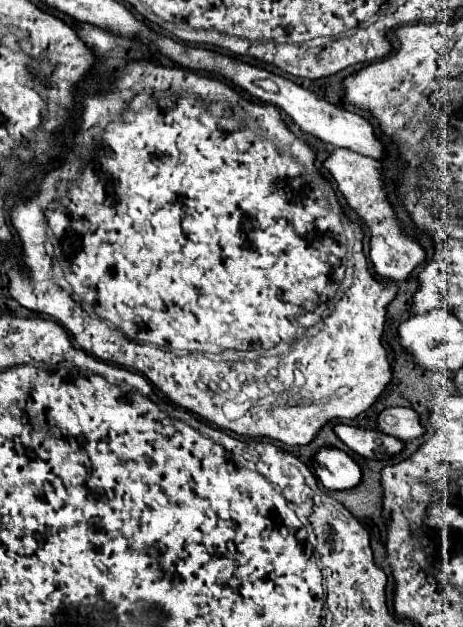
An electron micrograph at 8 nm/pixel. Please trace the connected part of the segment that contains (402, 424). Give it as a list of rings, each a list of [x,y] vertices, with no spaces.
[[[388,407],[388,409],[384,409],[378,415],[376,425],[378,425],[378,431],[394,435],[402,441],[420,437],[424,433],[424,429],[420,425],[420,419],[418,419],[418,413],[412,411],[412,409],[406,409],[406,407]]]

